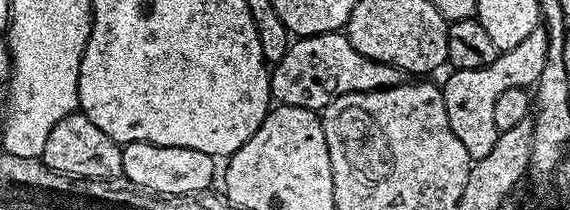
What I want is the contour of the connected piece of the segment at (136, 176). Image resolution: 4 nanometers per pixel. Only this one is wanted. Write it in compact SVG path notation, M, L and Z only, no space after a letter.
M128 142L122 146L122 176L137 186L139 191L150 191L151 194L182 194L211 189L215 185L214 162L211 155L192 148L157 146L151 142Z

